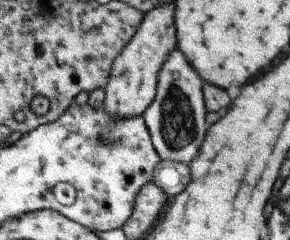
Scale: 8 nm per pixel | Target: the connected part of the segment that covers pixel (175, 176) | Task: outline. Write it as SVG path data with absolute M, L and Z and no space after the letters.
M160 159L150 180L166 196L176 196L188 184L188 168L184 164Z

